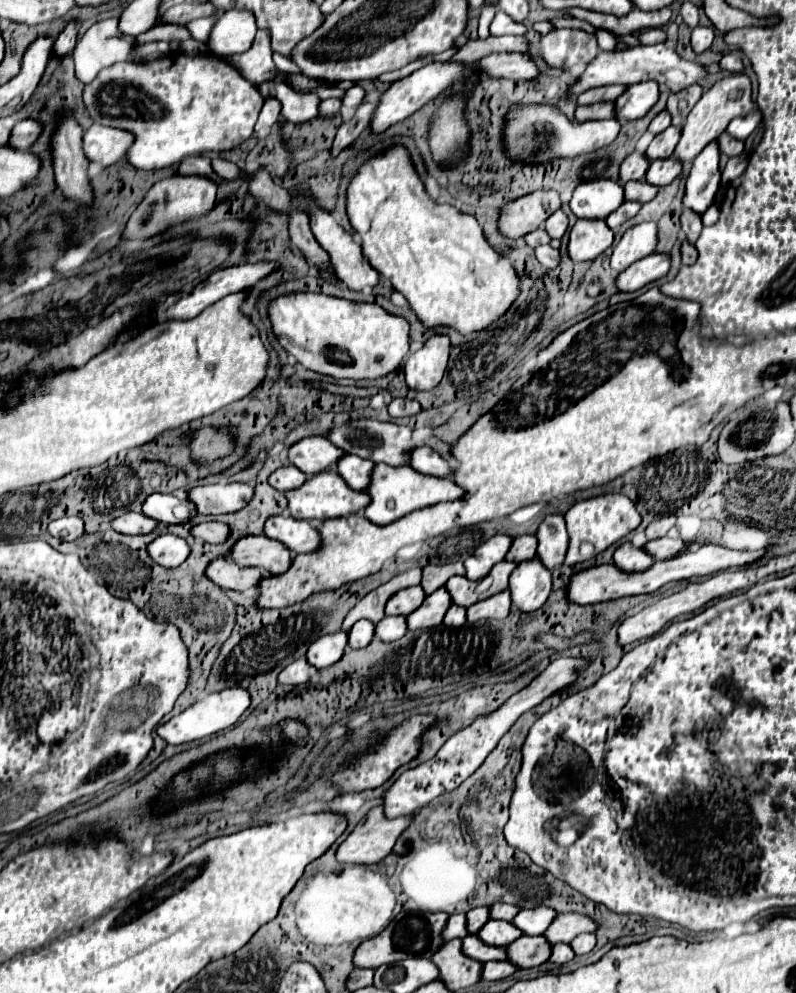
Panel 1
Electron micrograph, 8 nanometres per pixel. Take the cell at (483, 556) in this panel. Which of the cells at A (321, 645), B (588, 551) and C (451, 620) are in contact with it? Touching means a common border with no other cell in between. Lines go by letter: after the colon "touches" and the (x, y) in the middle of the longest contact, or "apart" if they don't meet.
A: apart
B: apart
C: apart

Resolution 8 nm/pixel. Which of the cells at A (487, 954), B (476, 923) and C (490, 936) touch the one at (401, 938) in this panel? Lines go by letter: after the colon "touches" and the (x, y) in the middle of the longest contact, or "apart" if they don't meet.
A: apart
B: apart
C: apart

